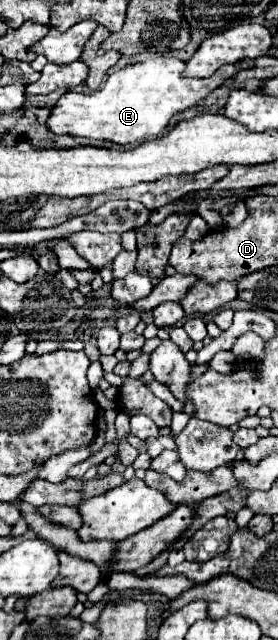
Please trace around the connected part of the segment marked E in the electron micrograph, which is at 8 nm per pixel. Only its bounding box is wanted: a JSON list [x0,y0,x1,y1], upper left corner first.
[47,54,245,144]

